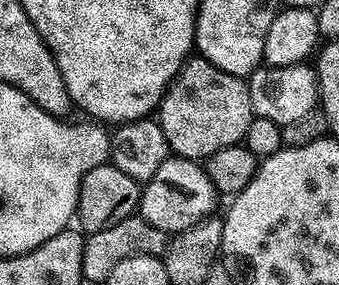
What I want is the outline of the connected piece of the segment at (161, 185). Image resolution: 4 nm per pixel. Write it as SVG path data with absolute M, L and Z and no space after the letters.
M169 157L158 165L158 173L143 184L138 214L165 233L175 233L190 229L195 223L209 218L215 212L212 210L216 207L216 199L216 186L197 160Z

